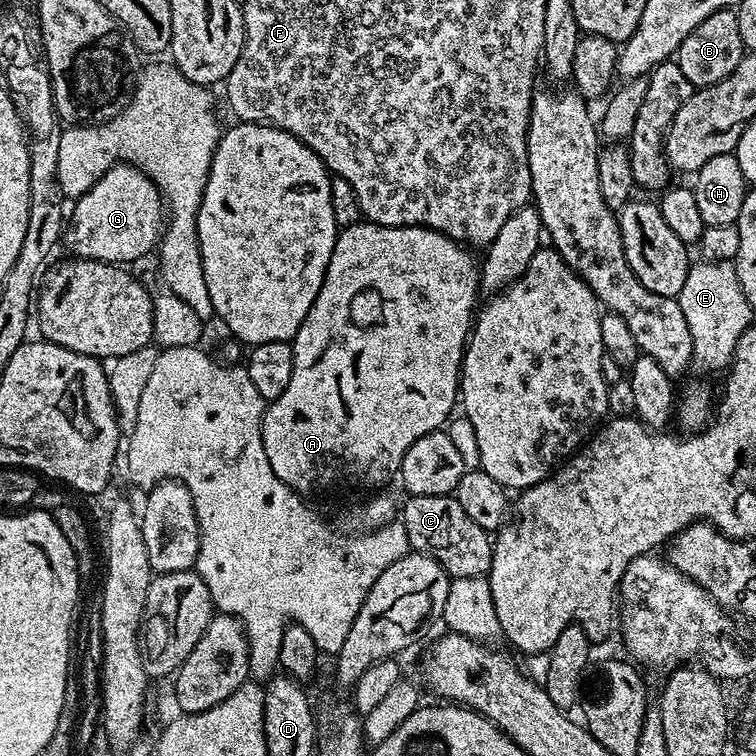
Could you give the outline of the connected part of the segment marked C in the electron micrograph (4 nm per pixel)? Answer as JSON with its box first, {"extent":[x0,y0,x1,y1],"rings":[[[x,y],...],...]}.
{"extent":[402,495,493,580],"rings":[[[455,495],[411,496],[402,504],[402,523],[406,530],[409,549],[413,553],[436,559],[452,580],[458,578],[487,577],[492,561],[493,537],[489,529],[478,526],[466,510],[456,501]]]}

